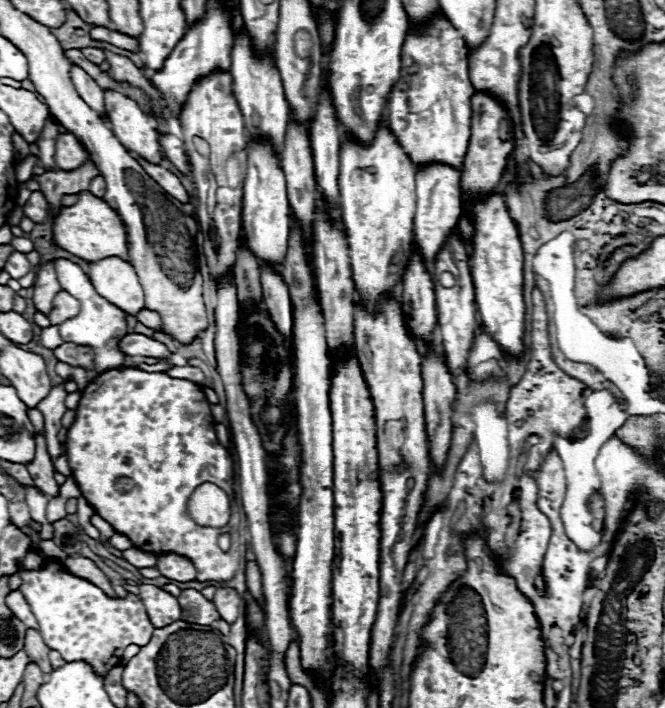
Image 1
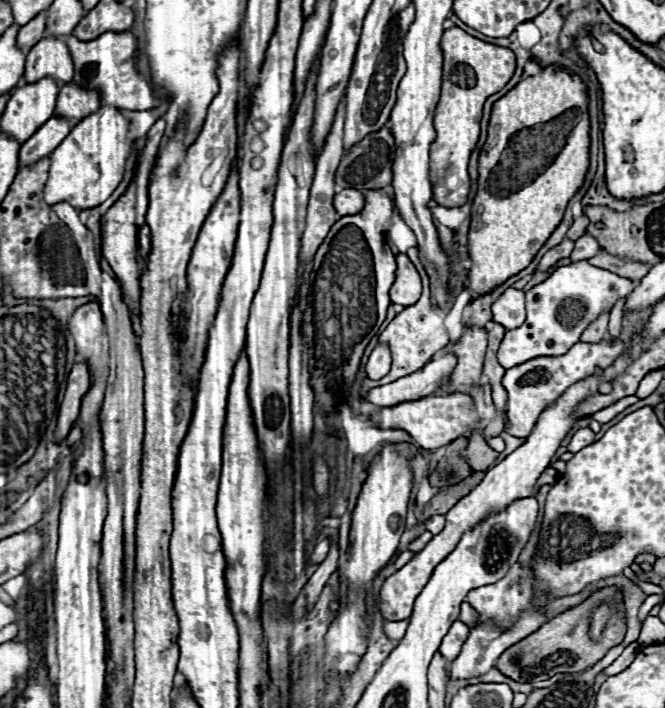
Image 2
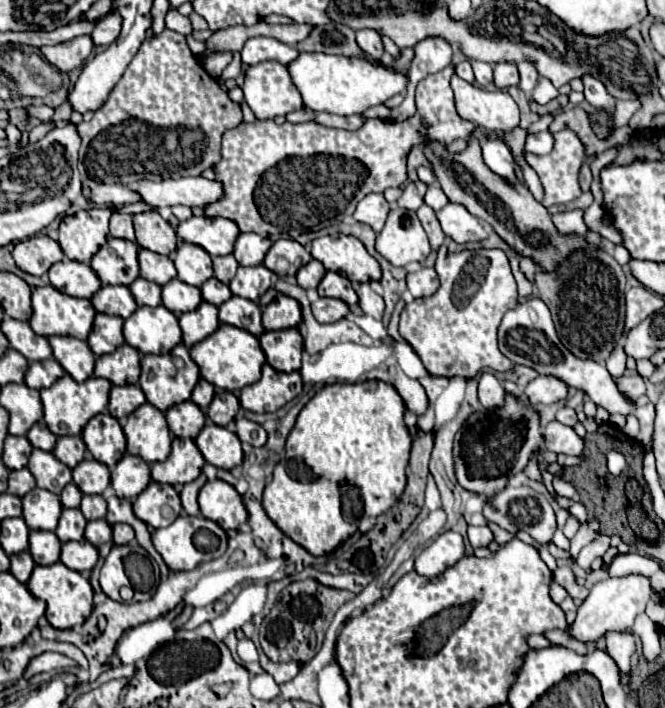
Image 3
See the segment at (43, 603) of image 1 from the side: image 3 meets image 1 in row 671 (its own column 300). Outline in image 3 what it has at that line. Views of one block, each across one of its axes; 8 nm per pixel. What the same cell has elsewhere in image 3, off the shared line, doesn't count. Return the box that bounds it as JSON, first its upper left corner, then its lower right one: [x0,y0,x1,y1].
[242,60,304,120]

